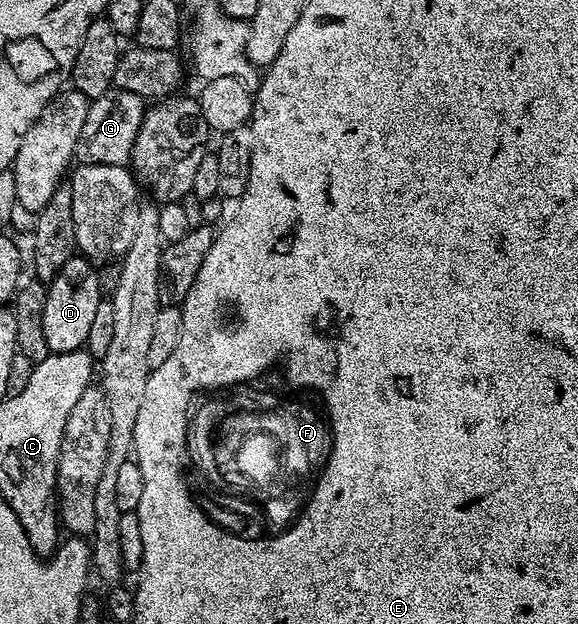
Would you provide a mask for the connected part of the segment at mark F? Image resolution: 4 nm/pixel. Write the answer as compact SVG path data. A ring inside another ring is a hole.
M274 360L274 361L273 361L273 362L268 362L268 368L266 368L266 372L265 372L265 373L264 373L264 375L263 375L263 377L264 377L264 379L263 379L263 382L264 382L264 381L265 381L265 382L264 382L264 390L252 390L252 391L250 391L250 392L249 392L249 394L240 394L240 395L238 395L238 396L237 396L237 398L236 398L236 402L237 402L237 404L238 404L238 405L240 405L240 406L241 406L241 408L242 408L242 409L244 409L244 410L280 410L280 411L278 411L278 412L277 412L277 414L268 414L268 415L266 415L266 416L265 416L265 418L256 418L256 419L254 419L254 420L253 420L253 422L252 422L252 423L250 423L250 424L249 424L249 426L248 426L248 434L249 434L249 438L248 438L248 439L246 439L246 440L245 440L245 442L244 442L244 443L242 443L242 444L241 444L241 446L240 446L240 442L239 442L239 438L240 438L240 414L239 414L239 412L238 412L238 411L236 411L236 402L235 402L235 400L234 400L234 399L232 399L232 393L233 393L233 391L232 391L232 390L231 390L231 389L228 389L228 388L224 388L224 389L220 389L220 388L216 388L216 389L212 389L212 388L208 388L208 389L205 389L205 390L204 390L204 391L203 391L203 393L201 393L201 394L200 394L200 395L199 395L199 396L197 396L197 397L195 397L195 398L193 398L193 399L192 399L192 404L191 404L191 406L189 406L189 408L188 408L188 433L187 433L187 435L186 435L186 437L185 437L185 439L184 439L184 449L185 449L185 451L186 451L186 469L185 469L185 470L184 470L184 480L185 480L185 482L187 482L187 483L188 483L188 488L189 488L189 490L191 490L191 492L192 492L192 497L193 497L193 498L195 498L195 499L197 499L197 500L200 500L200 499L203 499L203 502L202 502L202 508L203 508L203 510L204 510L204 511L205 511L205 512L206 512L206 516L207 516L207 517L208 517L208 518L212 518L212 519L214 519L214 521L215 521L215 522L218 522L218 523L223 523L223 527L224 527L224 530L225 530L225 531L226 531L226 532L230 532L230 536L234 536L234 537L235 537L235 538L238 538L238 537L241 537L241 534L242 534L242 532L243 532L243 534L242 534L242 537L243 537L243 538L244 538L244 539L245 539L245 540L247 540L247 541L248 541L248 542L261 542L261 541L262 541L262 540L274 540L274 539L275 539L275 538L284 538L284 534L288 534L288 530L292 530L292 526L296 526L296 522L297 522L297 520L298 520L298 516L302 516L302 515L304 515L304 513L305 513L305 512L306 512L306 508L307 508L307 506L312 506L312 502L316 502L316 490L320 490L320 482L324 482L324 474L328 474L328 466L332 466L332 454L336 454L336 422L332 422L332 406L328 406L328 402L327 402L327 401L326 401L326 400L325 400L325 398L324 398L324 397L323 397L323 396L321 396L321 394L320 394L320 386L311 386L311 388L310 388L310 390L311 390L311 393L312 393L312 395L311 395L311 397L312 397L312 402L311 402L311 400L310 400L310 399L308 399L308 398L300 398L300 394L302 394L302 388L301 388L301 387L300 387L300 385L298 385L298 384L297 384L297 382L291 382L291 380L290 380L290 379L288 379L288 362L287 362L287 360ZM208 410L212 410L212 414L213 414L213 416L214 416L214 417L216 417L216 418L220 418L220 417L222 417L222 416L223 416L223 414L225 414L225 418L224 418L224 419L222 419L222 420L221 420L221 422L220 422L220 426L221 426L221 430L220 430L220 434L221 434L221 435L220 435L220 434L219 434L219 432L218 432L218 431L216 431L216 430L212 430L212 431L210 431L210 432L209 432L209 434L208 434ZM207 462L208 462L208 470L209 470L209 472L210 472L210 473L212 473L212 474L216 474L216 473L220 473L220 478L221 478L221 480L222 480L222 481L224 481L224 482L228 482L228 506L229 506L229 508L230 508L230 509L232 509L232 510L240 510L240 509L242 509L242 508L243 508L243 506L245 506L245 510L244 510L244 511L242 511L242 512L241 512L241 514L228 514L228 515L226 515L226 516L225 516L225 518L224 518L224 514L223 514L223 512L222 512L222 511L220 511L220 510L216 510L216 502L220 502L220 501L222 501L222 500L223 500L223 498L224 498L224 494L223 494L223 492L222 492L222 491L220 491L220 490L208 490L208 491L206 491L206 492L205 492L205 494L204 494L204 465L206 465L206 464L207 464Z

